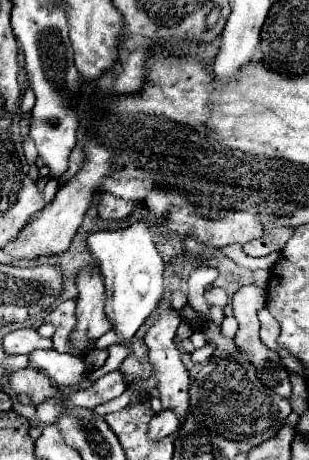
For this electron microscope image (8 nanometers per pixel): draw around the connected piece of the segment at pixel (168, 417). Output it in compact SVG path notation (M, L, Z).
M162 411L162 413L154 415L154 419L150 421L148 437L150 437L150 441L160 441L160 439L172 435L176 429L178 429L178 419L176 419L174 411Z

